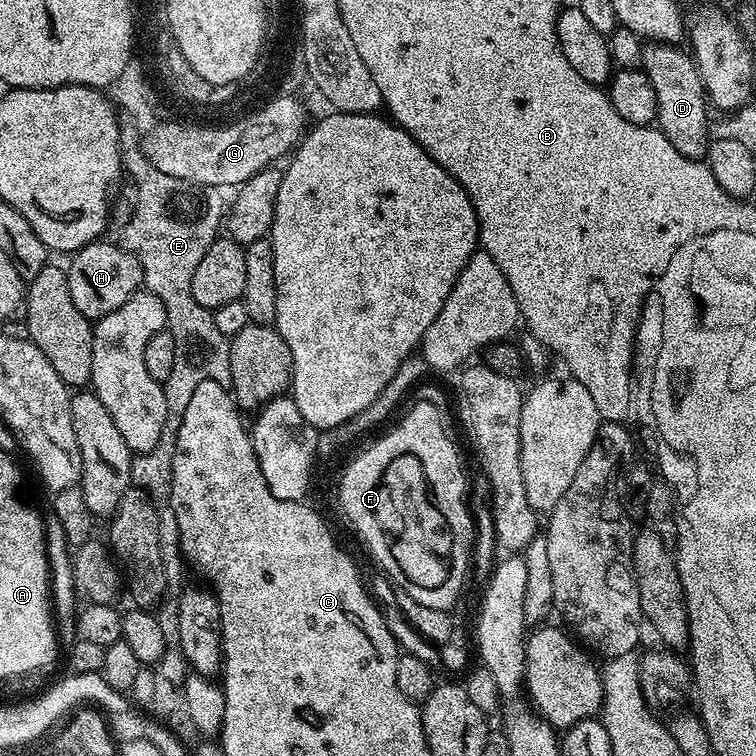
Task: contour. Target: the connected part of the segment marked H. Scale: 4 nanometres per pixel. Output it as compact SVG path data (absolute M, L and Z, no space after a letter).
M101 238L92 244L79 248L66 264L70 298L74 298L74 306L82 310L86 319L93 322L100 320L113 310L118 310L126 298L141 291L144 275L142 266L134 254L130 254L119 243L107 244L107 239Z

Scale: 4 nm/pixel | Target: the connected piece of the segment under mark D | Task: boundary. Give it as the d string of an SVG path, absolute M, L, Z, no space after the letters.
M648 42L644 44L642 70L648 76L656 95L656 118L660 132L670 138L670 144L686 158L704 160L708 154L710 137L710 101L704 90L704 79L696 61L683 47L675 44Z

